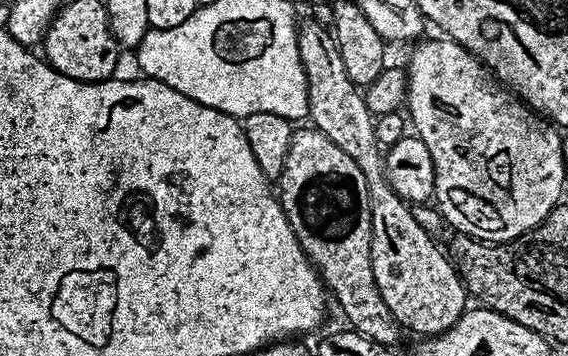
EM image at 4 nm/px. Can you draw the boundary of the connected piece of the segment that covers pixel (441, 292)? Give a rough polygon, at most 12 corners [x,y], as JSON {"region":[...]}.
{"region":[[298,22],[308,115],[364,172],[372,276],[403,331],[442,334],[468,295],[386,180],[375,115],[333,33]]}

